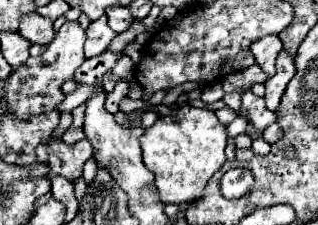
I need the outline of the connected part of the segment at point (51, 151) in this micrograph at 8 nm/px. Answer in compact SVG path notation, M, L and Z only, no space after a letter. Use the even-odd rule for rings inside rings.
M51 139L49 145L41 145L37 149L37 161L45 161L49 165L49 175L63 175L71 183L75 183L83 175L83 165L93 157L93 147L87 139L67 145L63 141Z

